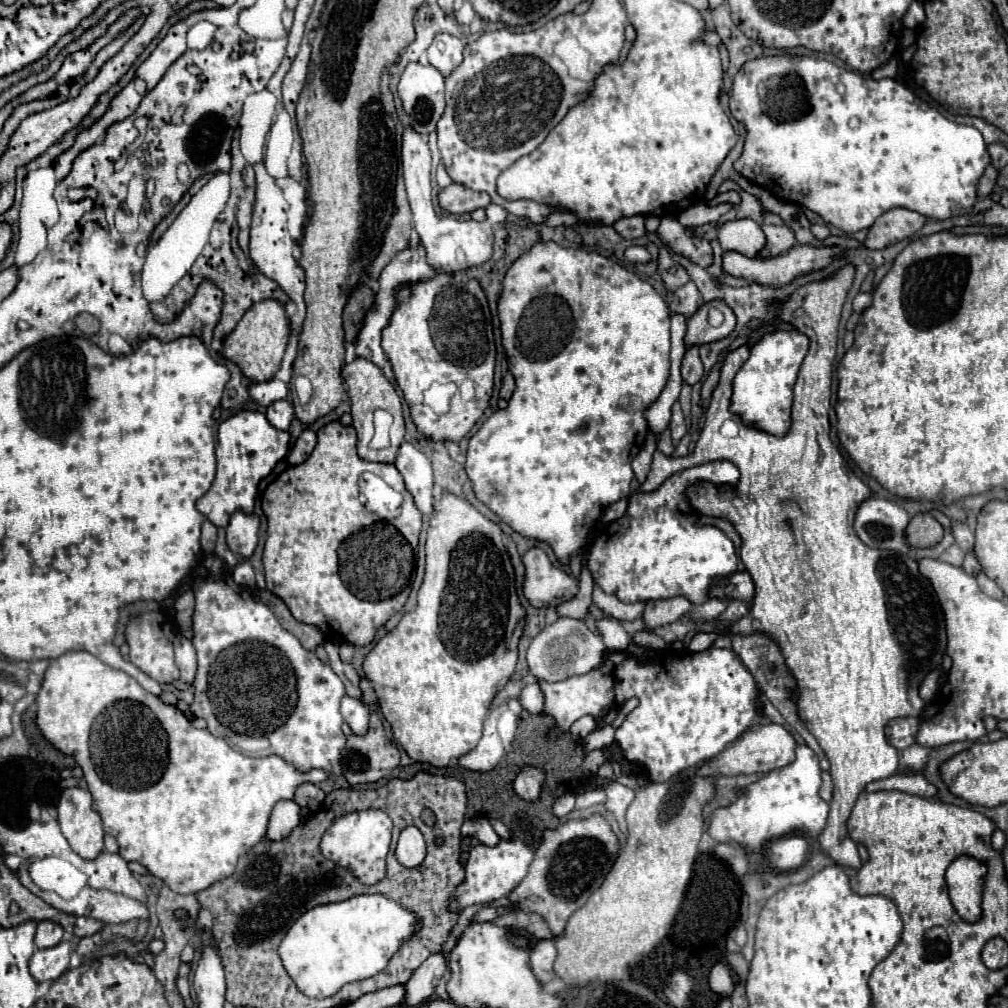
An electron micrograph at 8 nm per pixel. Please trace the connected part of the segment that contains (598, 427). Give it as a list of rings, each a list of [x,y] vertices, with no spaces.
[[[548,241],[534,245],[508,269],[502,281],[498,317],[502,329],[502,345],[508,355],[510,373],[516,379],[516,389],[512,399],[508,401],[508,407],[496,411],[494,421],[486,419],[478,429],[478,433],[470,437],[464,469],[472,481],[476,499],[480,499],[490,511],[494,511],[504,523],[508,523],[522,537],[544,541],[546,545],[550,545],[558,563],[568,565],[572,555],[586,545],[586,539],[594,529],[594,525],[600,521],[604,509],[614,501],[628,497],[632,491],[630,483],[634,479],[634,471],[630,463],[632,457],[636,457],[638,451],[642,449],[644,437],[648,433],[648,425],[642,413],[652,401],[658,399],[670,375],[670,309],[652,285],[638,279],[634,273],[626,271],[618,263],[592,251],[584,251],[578,247],[562,247],[558,243]]]

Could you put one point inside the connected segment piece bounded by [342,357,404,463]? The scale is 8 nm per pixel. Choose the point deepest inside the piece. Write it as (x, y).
(369, 390)

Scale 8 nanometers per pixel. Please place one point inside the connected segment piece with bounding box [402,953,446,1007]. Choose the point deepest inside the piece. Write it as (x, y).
(419, 989)

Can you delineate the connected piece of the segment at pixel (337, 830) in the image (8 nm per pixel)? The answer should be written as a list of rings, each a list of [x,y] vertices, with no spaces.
[[[366,809],[358,813],[348,813],[334,821],[334,825],[324,833],[320,851],[326,859],[332,859],[340,867],[348,869],[360,883],[372,885],[386,875],[386,855],[390,847],[392,821],[380,809]]]

